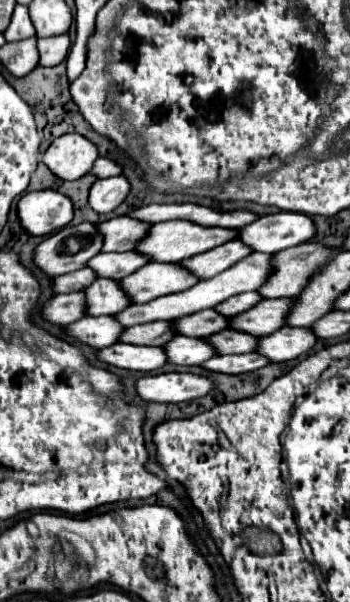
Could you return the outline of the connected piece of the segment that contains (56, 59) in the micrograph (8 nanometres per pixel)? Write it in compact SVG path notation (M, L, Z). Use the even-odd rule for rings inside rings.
M68 34L52 36L52 38L40 38L36 42L36 48L40 54L38 66L58 66L68 54L70 40L68 40Z

